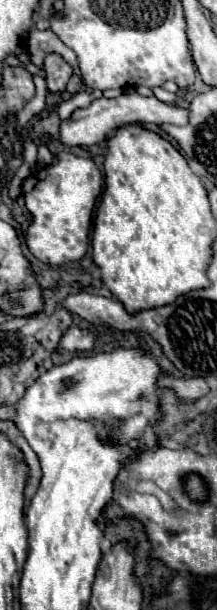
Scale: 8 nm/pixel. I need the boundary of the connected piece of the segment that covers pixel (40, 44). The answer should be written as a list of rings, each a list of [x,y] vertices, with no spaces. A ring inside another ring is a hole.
[[[32,29],[32,31],[30,31],[30,37],[28,37],[28,55],[30,55],[32,63],[38,65],[38,67],[42,67],[44,57],[46,57],[48,53],[58,53],[58,55],[62,55],[62,57],[78,71],[78,67],[76,67],[76,55],[72,53],[70,47],[66,47],[66,45],[56,37],[56,33],[52,33],[50,29],[48,29],[48,31]]]

